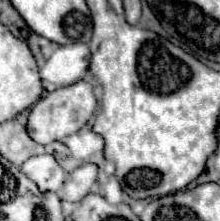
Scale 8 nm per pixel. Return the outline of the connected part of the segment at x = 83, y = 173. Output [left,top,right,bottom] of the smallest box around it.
[62,163,98,203]

